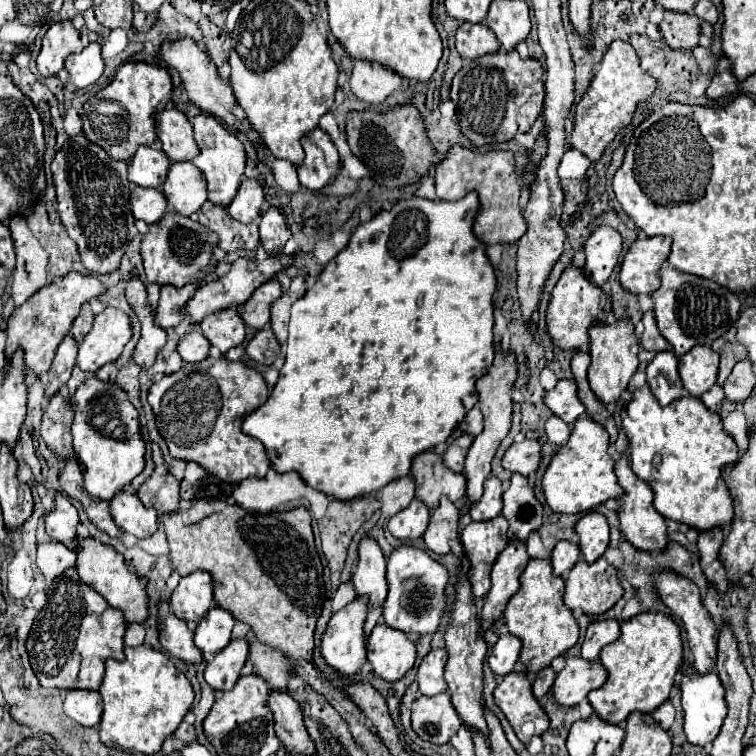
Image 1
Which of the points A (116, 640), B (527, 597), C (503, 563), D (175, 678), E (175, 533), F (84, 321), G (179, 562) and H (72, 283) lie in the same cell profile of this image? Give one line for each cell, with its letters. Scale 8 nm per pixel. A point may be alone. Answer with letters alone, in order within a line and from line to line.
A
B
C
D
E G
F
H

